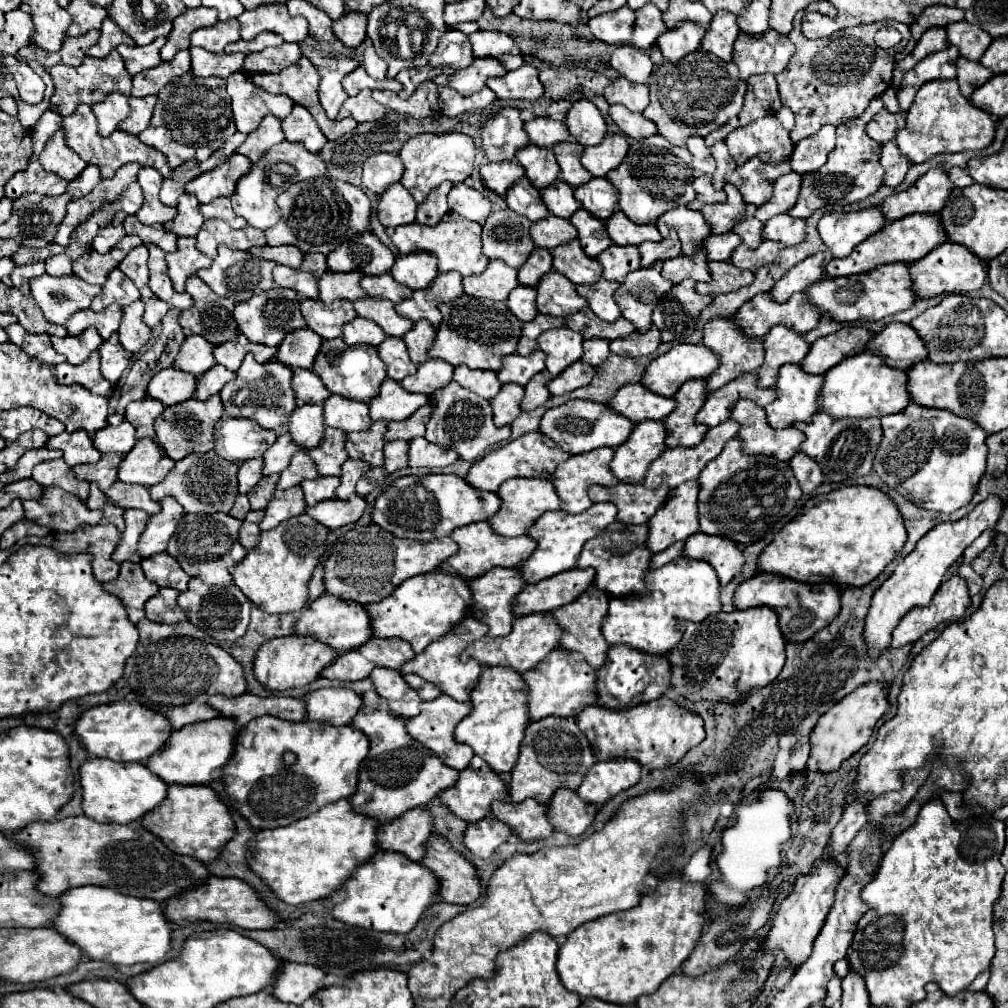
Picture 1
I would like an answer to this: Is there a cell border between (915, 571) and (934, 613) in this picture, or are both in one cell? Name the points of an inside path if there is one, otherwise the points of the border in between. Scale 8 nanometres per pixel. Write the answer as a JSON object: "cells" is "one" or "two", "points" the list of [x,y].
{"cells":"two","points":[[890,647],[893,630],[903,619],[903,616],[913,608],[926,606],[928,603],[931,603],[935,592],[937,592],[939,586],[948,575]]}

